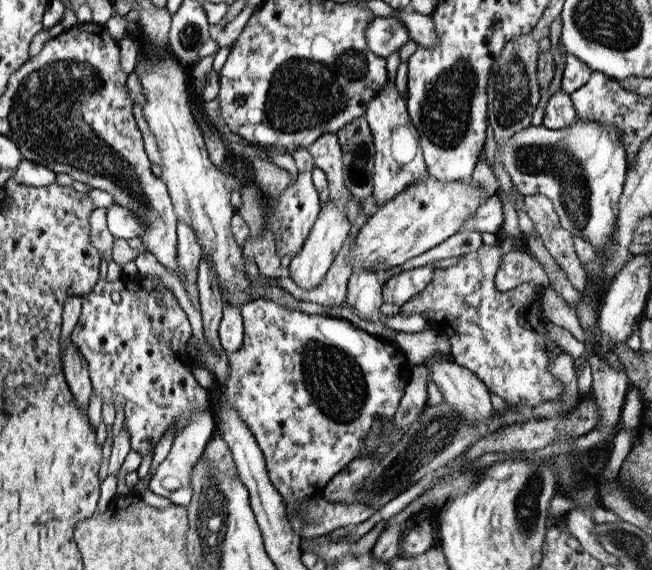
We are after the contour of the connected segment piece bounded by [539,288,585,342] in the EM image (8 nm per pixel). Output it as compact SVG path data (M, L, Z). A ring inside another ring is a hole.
M545 288L539 307L541 316L562 328L569 330L578 340L584 342L585 336L575 311L562 297L551 288Z

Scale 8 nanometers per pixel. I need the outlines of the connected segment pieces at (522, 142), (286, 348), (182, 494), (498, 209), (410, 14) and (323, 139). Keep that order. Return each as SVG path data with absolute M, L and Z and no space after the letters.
M580 120L560 130L550 130L544 125L530 125L515 132L507 141L496 140L495 158L501 160L504 170L517 190L524 195L544 194L554 206L560 226L570 232L572 237L584 237L596 253L614 257L614 230L618 219L619 198L623 193L627 175L626 150L622 144L622 135L616 128L608 128L593 120Z
M264 298L249 300L241 306L240 318L244 327L244 344L236 353L228 353L229 377L223 383L223 396L237 410L247 427L252 431L258 446L263 450L266 472L272 486L284 499L287 517L293 529L301 536L301 530L305 528L305 514L297 514L297 508L306 501L312 501L314 497L322 497L327 482L344 469L350 461L359 458L363 444L363 438L369 433L369 428L376 415L394 417L399 407L402 395L411 379L412 364L408 362L404 351L396 344L388 342L367 331L360 329L347 319L326 315L310 315L302 311L288 310L285 306L266 300Z
M209 408L197 410L191 414L187 425L177 433L168 455L159 464L150 482L148 482L148 489L154 495L168 498L178 506L186 506L188 510L187 506L191 503L194 495L191 486L191 472L193 466L201 459L206 445L212 438L215 430L214 420L215 413Z
M494 194L489 199L486 199L485 203L482 203L474 218L464 222L460 233L470 232L470 230L474 232L476 230L476 232L480 233L487 232L499 235L502 224L504 224L504 207Z
M408 7L394 14L408 29L410 38L421 48L438 46L439 34L430 15L422 15Z
M323 134L308 148L316 169L323 170L328 181L328 200L346 205L350 223L360 217L360 201L351 195L343 181L343 156L337 134Z

